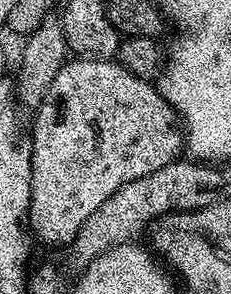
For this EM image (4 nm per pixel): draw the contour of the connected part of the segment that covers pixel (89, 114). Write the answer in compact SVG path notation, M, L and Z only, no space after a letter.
M76 56L65 61L33 118L36 119L30 122L32 179L28 225L31 233L48 246L71 246L90 212L98 212L127 182L150 176L150 172L158 172L158 168L177 161L186 146L186 135L177 112L160 95L159 89L149 79L139 78L127 70L119 61L107 58Z

